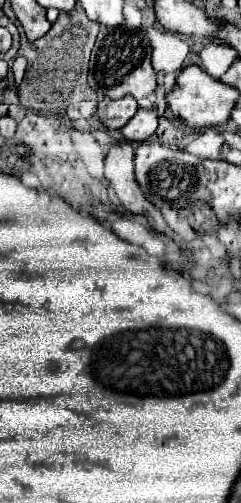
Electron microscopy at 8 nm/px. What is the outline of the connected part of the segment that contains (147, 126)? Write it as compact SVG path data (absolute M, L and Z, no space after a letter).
M138 109L138 113L132 117L132 121L128 121L128 125L124 125L120 129L120 133L130 143L144 143L146 139L150 139L156 133L156 127L158 127L156 109L152 109L152 111Z

